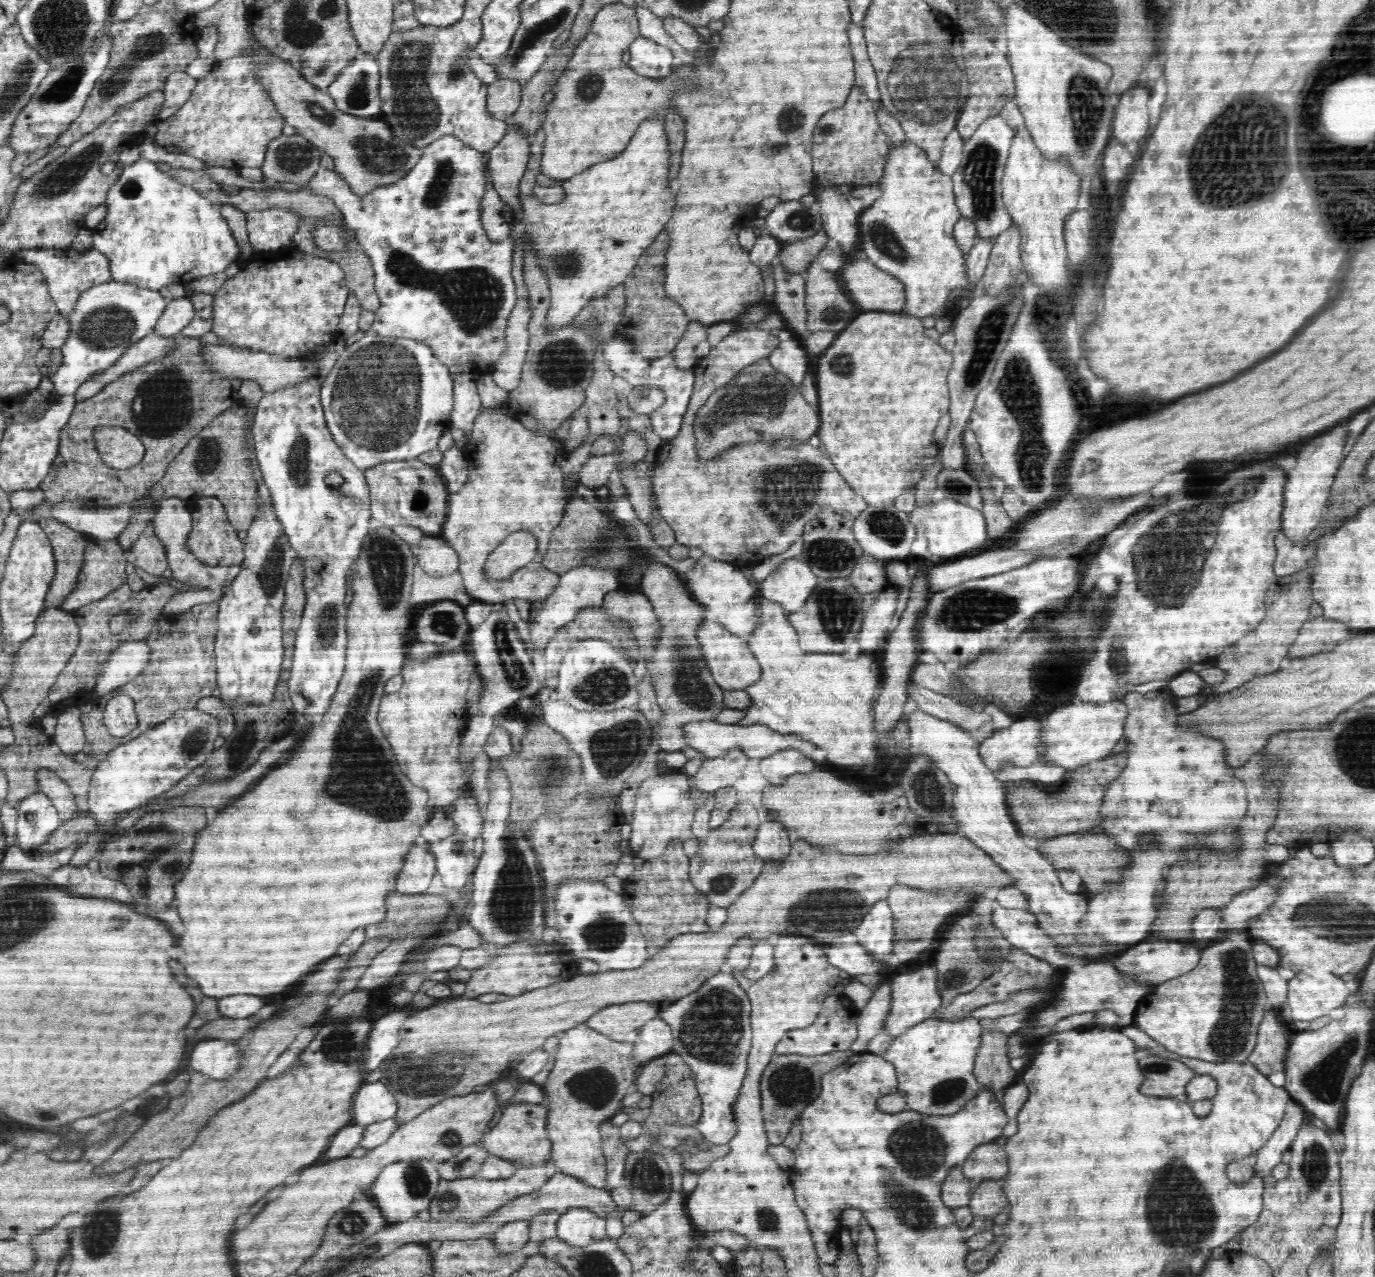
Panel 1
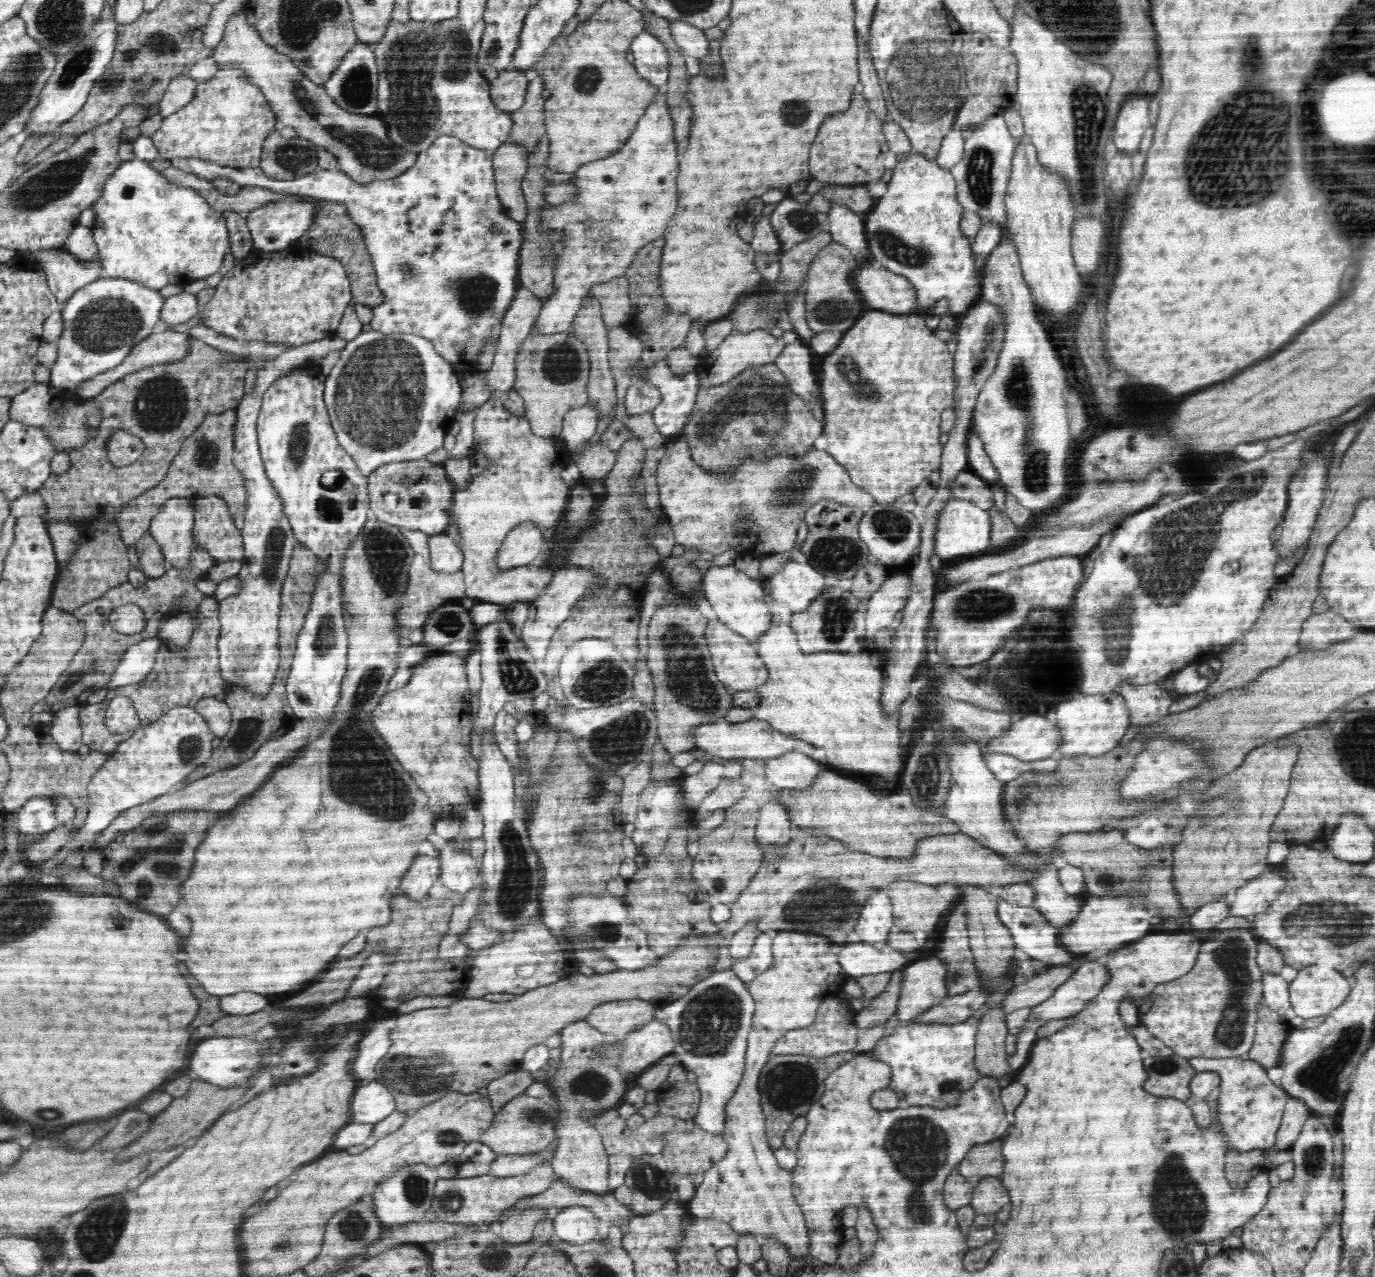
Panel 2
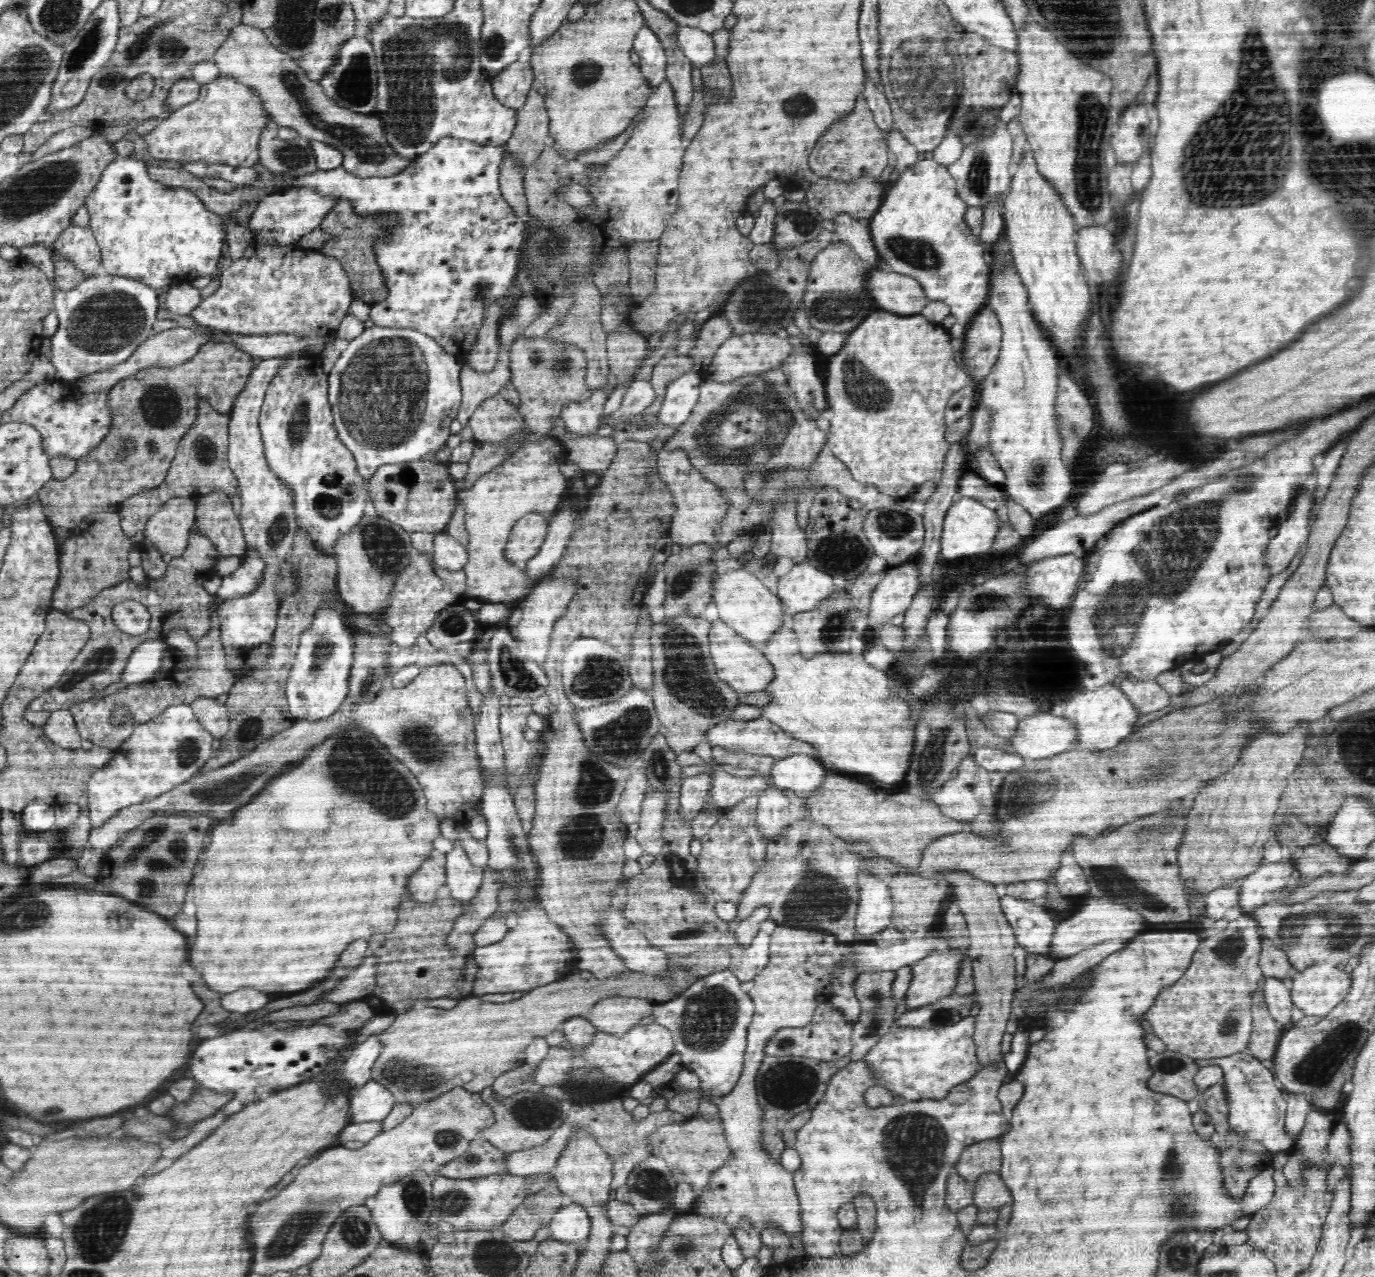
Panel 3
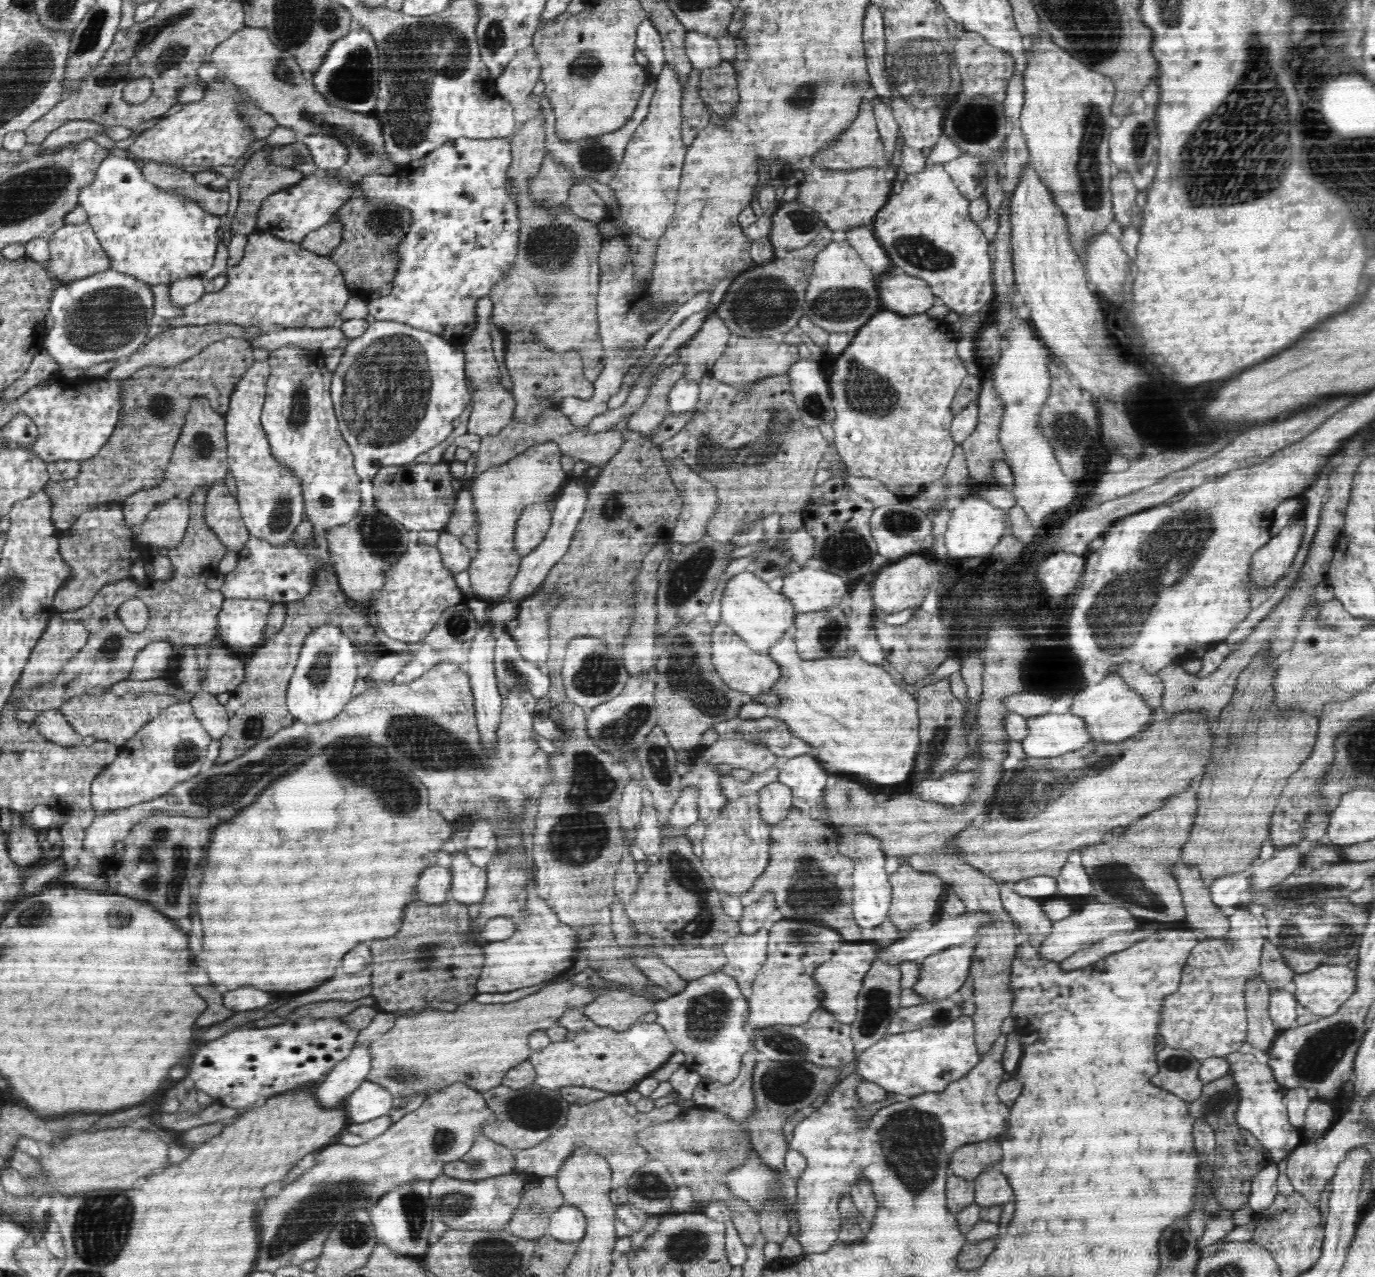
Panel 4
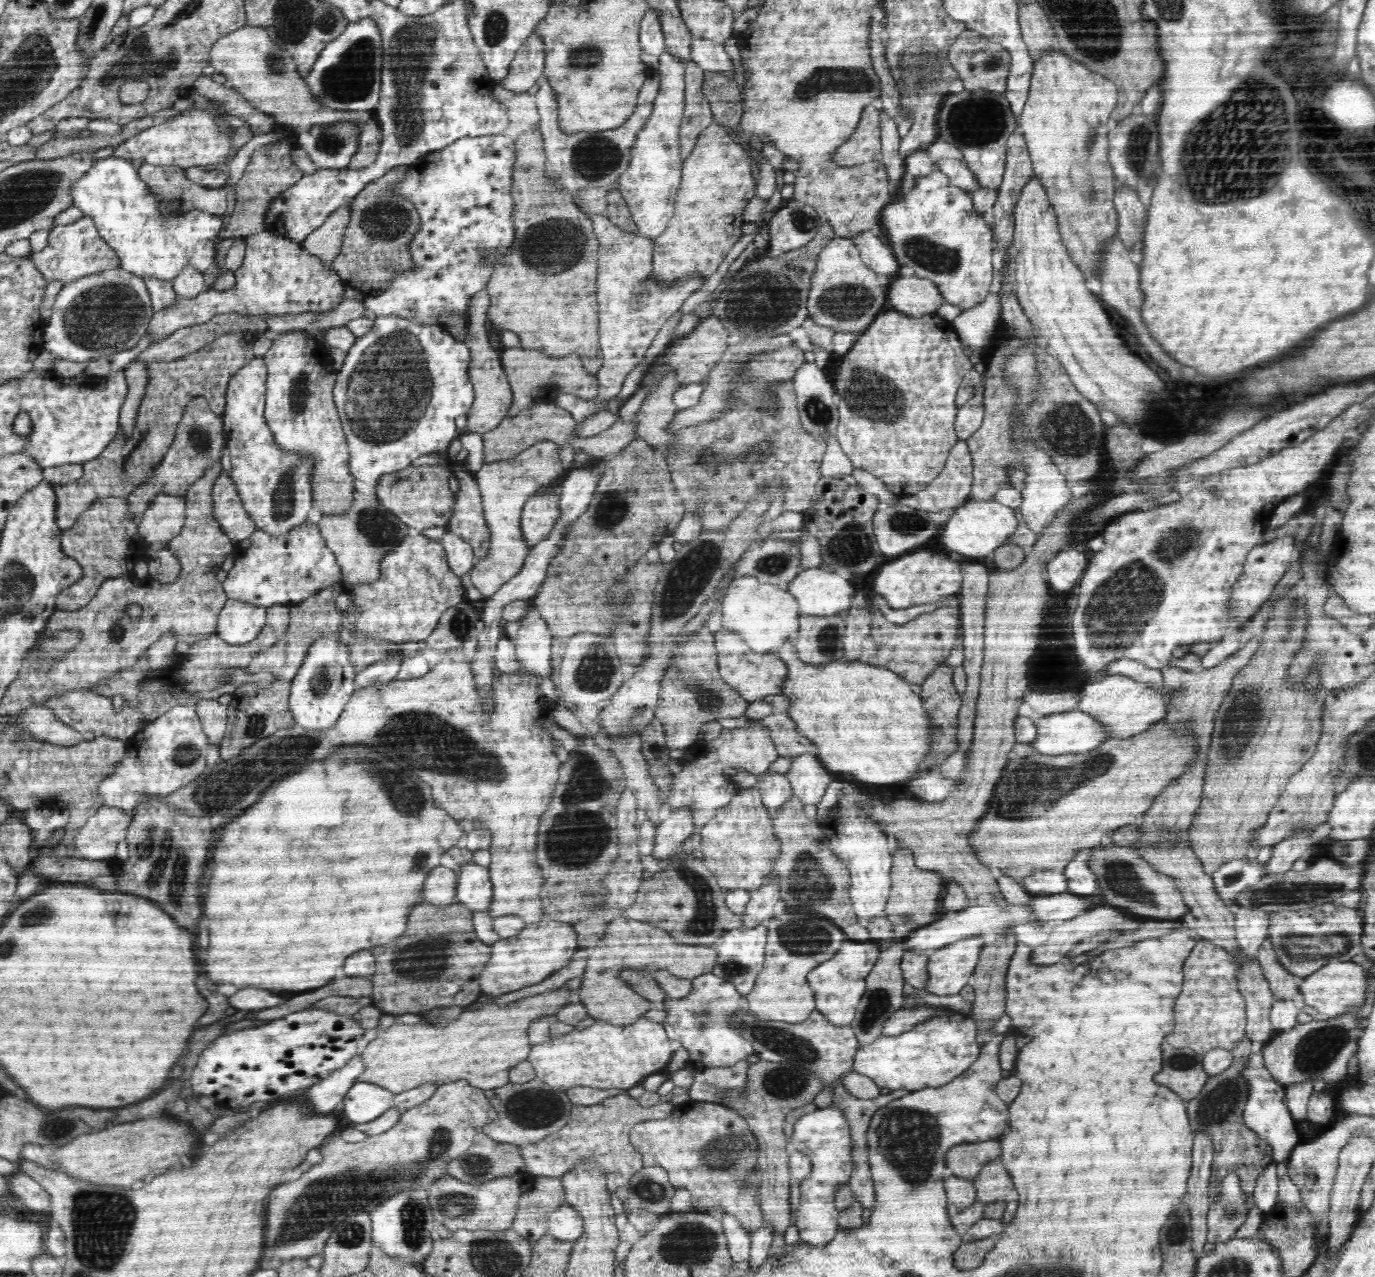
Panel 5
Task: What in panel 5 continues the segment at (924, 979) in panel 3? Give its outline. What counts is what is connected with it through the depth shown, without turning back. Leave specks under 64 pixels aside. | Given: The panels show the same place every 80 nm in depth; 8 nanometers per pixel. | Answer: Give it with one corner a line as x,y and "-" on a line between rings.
982,935
972,936
931,952
928,958
930,978
923,989
938,996
962,991
974,974
979,954
988,938

